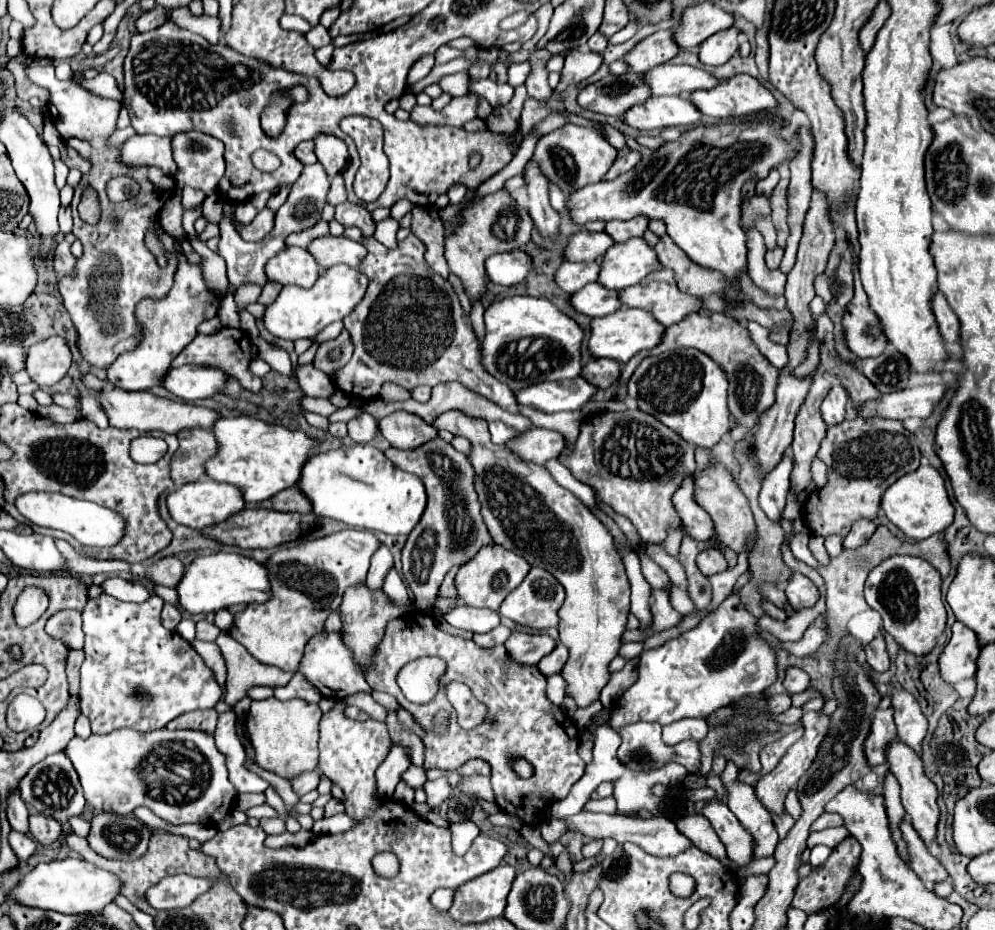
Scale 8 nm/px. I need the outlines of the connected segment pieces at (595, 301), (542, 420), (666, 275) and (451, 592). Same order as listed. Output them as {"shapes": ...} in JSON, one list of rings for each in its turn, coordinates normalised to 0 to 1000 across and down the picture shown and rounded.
{"shapes":[[[[590,304],[586,311],[572,317],[572,328],[590,341],[606,341],[624,332],[624,326],[620,326],[620,313],[612,313],[602,304]]],[[[521,434],[521,438],[523,444],[532,448],[538,459],[550,459],[550,461],[558,461],[558,463],[566,466],[569,480],[565,487],[574,487],[576,476],[580,471],[580,466],[582,466],[582,457],[584,457],[584,453],[586,453],[586,444],[584,444],[584,440],[550,446],[550,444],[544,444],[544,442],[540,442],[540,440],[524,434]]],[[[660,289],[644,304],[622,313],[622,324],[628,330],[652,334],[666,352],[682,347],[690,337],[703,334],[703,322],[684,315],[676,302],[676,291]]],[[[455,610],[451,614],[451,618],[445,623],[445,629],[441,633],[441,642],[459,642],[459,633],[457,633],[457,627],[455,627],[457,616],[459,616],[459,610]]]]}

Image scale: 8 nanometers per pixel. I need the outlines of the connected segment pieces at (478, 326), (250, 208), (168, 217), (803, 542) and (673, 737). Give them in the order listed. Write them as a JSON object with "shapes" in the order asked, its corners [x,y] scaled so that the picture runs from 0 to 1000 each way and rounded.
{"shapes":[[[[475,324],[474,325],[474,332],[471,339],[471,344],[473,345],[473,349],[481,369],[485,367],[485,362],[487,361],[487,348],[486,348],[486,334],[487,331],[483,325]]],[[[250,214],[238,220],[238,227],[236,227],[238,238],[242,238],[242,240],[252,240],[252,235],[254,235],[256,231],[258,231],[258,223],[256,223]]],[[[176,205],[162,227],[162,240],[164,240],[164,246],[168,246],[174,255],[180,255],[180,257],[188,255],[183,240],[184,228],[182,205]]],[[[804,573],[795,580],[793,588],[795,588],[795,592],[797,592],[797,597],[799,597],[801,601],[805,601],[805,603],[811,605],[813,610],[821,612],[823,605],[821,605],[821,601],[815,597],[815,592],[813,592],[813,588],[811,588],[811,582],[813,582],[813,578],[813,575]]],[[[690,772],[688,775],[666,782],[666,797],[678,801],[688,795],[704,798],[712,788],[712,780],[706,772]]]]}

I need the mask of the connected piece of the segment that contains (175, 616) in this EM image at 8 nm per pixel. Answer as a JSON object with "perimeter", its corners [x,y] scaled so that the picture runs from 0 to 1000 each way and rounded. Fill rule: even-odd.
{"perimeter":[[[166,648],[166,651],[164,651],[164,657],[162,657],[162,670],[164,670],[170,678],[176,678],[176,674],[178,674],[180,668],[182,668],[182,657],[180,657],[176,651]]]}

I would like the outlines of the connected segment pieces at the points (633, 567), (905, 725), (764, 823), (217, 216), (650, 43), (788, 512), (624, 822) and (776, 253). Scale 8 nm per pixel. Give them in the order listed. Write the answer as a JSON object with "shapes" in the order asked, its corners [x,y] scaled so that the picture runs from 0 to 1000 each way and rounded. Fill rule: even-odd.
{"shapes":[[[[626,592],[624,595],[628,612],[630,612],[630,620],[634,629],[634,659],[638,663],[642,663],[644,674],[650,674],[654,670],[654,629],[648,625],[648,620],[644,615],[642,599],[636,592]]],[[[895,741],[895,760],[902,780],[902,790],[908,799],[918,803],[918,808],[926,808],[926,797],[932,788],[932,773],[926,767],[922,752],[910,741]]],[[[731,820],[725,831],[725,840],[729,846],[729,863],[743,881],[743,885],[757,900],[757,924],[773,922],[781,909],[781,894],[777,889],[773,872],[759,857],[759,848],[747,844],[743,838],[743,827],[739,820]]],[[[218,208],[208,211],[204,217],[204,232],[213,240],[221,241],[225,215]]],[[[672,31],[668,35],[670,35],[668,38],[670,46],[664,46],[664,40],[666,40],[664,33],[642,44],[626,61],[626,66],[632,70],[632,74],[636,74],[638,78],[648,78],[652,72],[658,72],[658,70],[664,70],[664,68],[670,68],[672,63],[676,63],[680,57],[674,57],[674,53],[678,53],[680,46],[676,46],[676,38]]],[[[821,397],[817,401],[817,408],[815,408],[815,416],[813,416],[813,423],[801,444],[801,451],[799,451],[799,470],[797,470],[797,476],[795,476],[795,489],[797,489],[797,506],[795,506],[795,528],[793,528],[793,534],[791,534],[791,545],[787,549],[787,558],[801,558],[805,556],[805,543],[801,541],[799,537],[799,530],[805,530],[809,528],[809,524],[815,519],[815,509],[813,509],[813,500],[815,496],[819,494],[819,487],[823,485],[823,478],[825,478],[825,472],[829,470],[829,463],[831,463],[831,457],[829,453],[825,451],[825,444],[823,444],[823,438],[827,433],[827,429],[831,427],[835,418],[835,412],[829,408],[827,399]]],[[[582,874],[576,876],[576,881],[570,881],[572,891],[580,891],[596,902],[606,902],[606,900],[618,900],[622,906],[634,904],[640,906],[646,915],[650,915],[656,922],[678,922],[684,915],[690,915],[696,911],[696,906],[680,894],[678,885],[670,878],[654,878],[654,881],[634,881],[626,876],[610,876],[610,874]]],[[[782,265],[778,269],[771,270],[769,273],[769,281],[771,281],[771,287],[773,287],[773,289],[782,289],[787,277],[787,273],[787,267]]]]}

